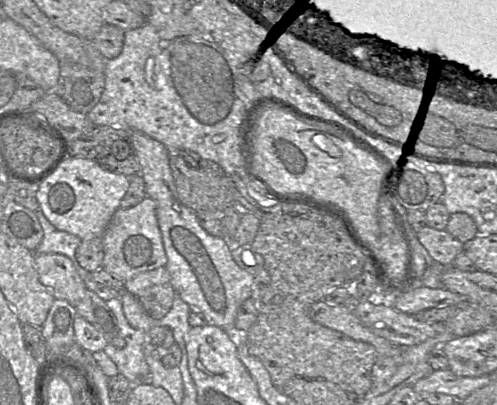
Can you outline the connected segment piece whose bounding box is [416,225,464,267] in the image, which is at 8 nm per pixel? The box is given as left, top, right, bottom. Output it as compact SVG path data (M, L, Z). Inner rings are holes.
M426 225L416 232L416 236L434 263L440 263L445 267L451 267L455 257L463 251L464 243L446 230L437 230Z

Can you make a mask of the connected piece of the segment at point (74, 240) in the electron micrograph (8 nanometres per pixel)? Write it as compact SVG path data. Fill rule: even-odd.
M38 209L35 212L43 230L43 239L34 253L56 253L67 256L79 273L84 271L76 259L76 250L81 243L80 238L70 233L56 229Z

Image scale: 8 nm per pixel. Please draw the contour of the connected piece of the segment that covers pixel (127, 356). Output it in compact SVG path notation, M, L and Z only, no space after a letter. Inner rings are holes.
M119 297L105 302L117 319L118 327L126 341L126 346L119 349L107 344L103 351L115 363L119 373L132 385L142 383L144 379L149 379L149 367L143 353L147 333L130 326L124 315Z

